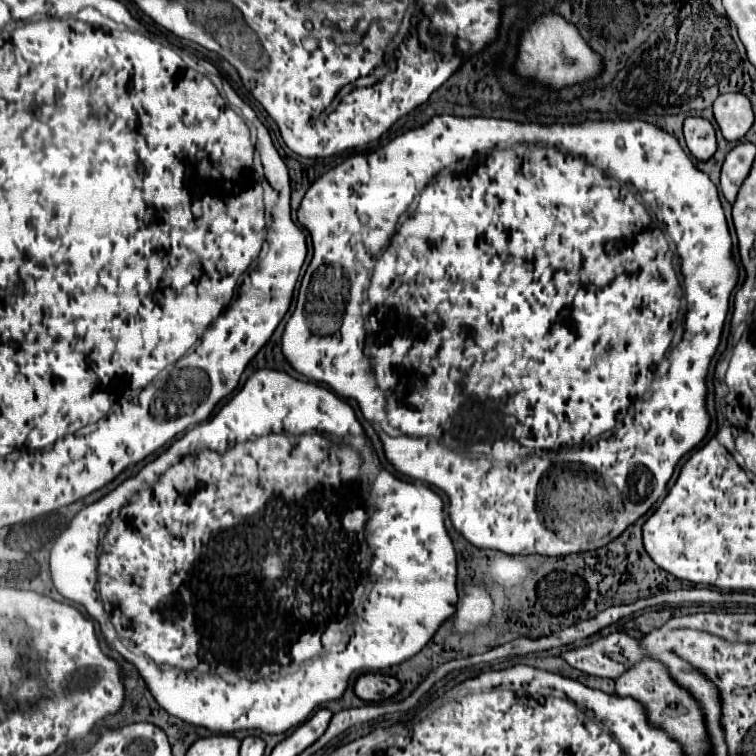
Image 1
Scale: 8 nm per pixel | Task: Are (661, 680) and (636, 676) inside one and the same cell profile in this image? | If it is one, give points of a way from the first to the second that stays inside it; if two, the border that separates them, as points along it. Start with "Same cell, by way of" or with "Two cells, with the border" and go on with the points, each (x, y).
Same cell, by way of (649, 681)

